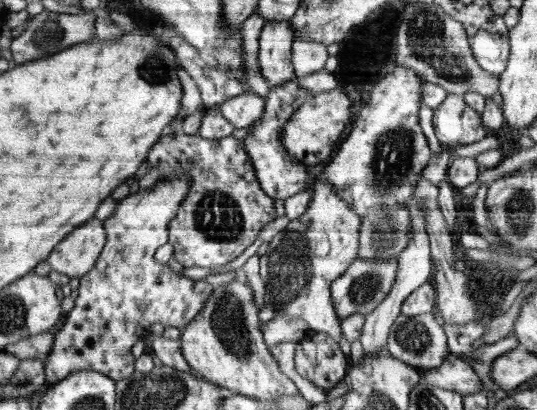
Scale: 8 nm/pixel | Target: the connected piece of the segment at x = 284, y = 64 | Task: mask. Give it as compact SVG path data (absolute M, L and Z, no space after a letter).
M290 20L268 21L262 27L257 59L260 73L273 85L296 79L290 56L293 37L294 27Z

